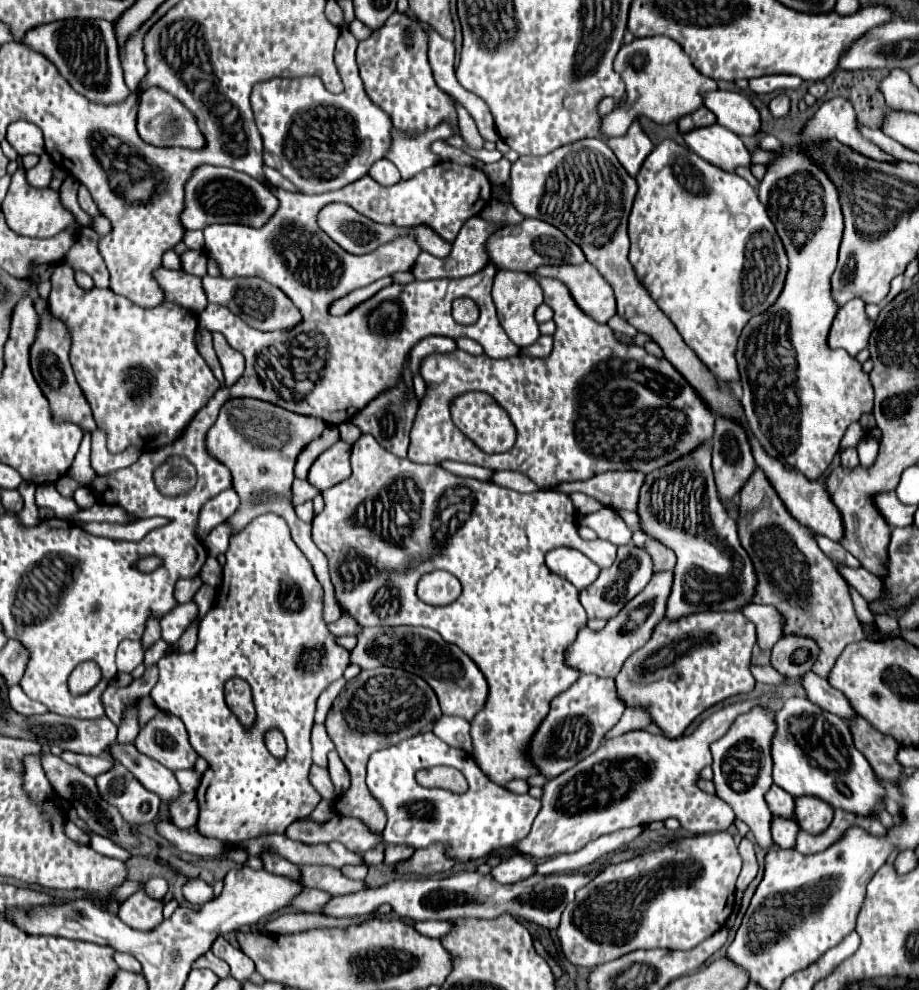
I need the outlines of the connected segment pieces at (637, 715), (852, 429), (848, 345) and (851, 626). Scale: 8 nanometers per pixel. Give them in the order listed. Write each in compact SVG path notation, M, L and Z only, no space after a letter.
M641 705L625 707L623 717L619 719L619 723L611 731L607 731L605 739L627 733L627 731L633 731L633 729L647 729L649 723L651 723L651 719L649 719L649 709L647 707L641 707Z
M859 422L851 424L841 440L839 453L850 447L857 448L863 435L864 431Z
M851 299L845 307L839 309L831 333L829 333L829 347L831 349L845 349L851 357L855 357L861 349L867 347L869 335L873 333L873 319L865 313L863 299Z
M755 467L751 479L741 489L741 517L737 523L741 545L753 559L759 579L753 603L775 605L785 615L785 633L809 635L819 643L821 653L813 671L827 679L841 651L849 643L867 637L853 611L845 579L835 569L833 561L819 549L813 531L805 529L789 515L759 467Z

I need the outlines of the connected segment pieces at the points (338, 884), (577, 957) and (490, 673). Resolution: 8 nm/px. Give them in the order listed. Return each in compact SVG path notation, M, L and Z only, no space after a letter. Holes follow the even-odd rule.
M307 865L307 867L299 867L299 869L303 873L303 885L327 891L333 897L357 893L357 891L363 891L365 887L369 887L365 881L345 879L345 875L339 869L335 869L335 867Z
M727 831L725 833L685 837L685 839L679 839L675 843L663 845L661 849L649 851L645 855L637 855L637 857L633 857L629 861L621 861L621 863L615 863L615 865L609 865L593 881L589 881L583 889L579 889L577 895L575 895L575 899L573 899L573 903L569 903L569 907L565 907L563 917L561 917L561 923L557 927L557 935L559 935L559 941L561 941L563 953L567 957L567 961L571 961L573 965L579 965L579 967L597 967L599 963L609 963L609 961L619 959L621 955L627 955L627 953L631 953L635 949L653 949L653 947L663 947L663 949L693 949L703 939L707 939L709 935L713 935L715 931L719 931L725 925L727 917L731 915L733 901L735 901L735 881L737 881L739 871L741 871L741 857L739 857L739 851L737 851L737 845L735 845L731 833L727 833Z
M361 437L355 445L353 445L353 453L351 453L351 467L353 467L353 473L351 473L351 477L346 479L345 481L337 484L337 487L329 487L329 491L325 491L323 493L323 499L325 499L325 509L313 519L313 541L317 543L317 547L327 555L327 559L329 559L329 571L331 571L331 579L333 579L333 585L335 585L335 591L337 591L337 601L339 601L339 605L345 609L345 611L349 611L355 619L357 619L357 623L363 623L363 625L421 625L421 627L429 627L429 629L435 629L445 641L449 641L449 643L455 643L459 649L463 649L475 663L477 663L477 667L483 671L483 675L485 675L485 679L487 679L487 683L489 683L489 699L487 699L487 703L485 703L485 709L483 711L479 711L477 713L477 717L471 721L471 737L473 737L473 759L477 761L477 765L481 767L481 771L493 781L493 783L497 783L497 785L505 785L505 783L509 783L511 779L529 779L529 777L533 777L533 775L539 775L539 771L537 771L537 767L533 767L533 763L529 763L529 759L525 759L525 743L529 743L529 739L533 739L533 731L537 731L537 725L541 725L541 719L545 719L545 715L549 713L549 703L551 703L551 699L553 697L557 697L561 691L565 691L565 689L569 689L579 677L581 677L581 673L579 671L573 671L573 667L569 667L569 665L565 665L565 651L569 649L569 643L573 643L573 639L577 637L577 631L579 631L579 627L581 625L585 625L587 623L587 615L585 615L585 609L581 607L581 603L579 603L579 593L575 591L575 587L569 583L569 581L565 581L565 579L559 579L559 575L555 575L553 571L549 571L549 567L545 565L545 553L547 551L551 551L551 549L555 549L555 547L571 547L571 549L577 549L577 551L581 551L581 553L585 553L593 563L597 563L599 565L599 569L607 569L613 561L615 561L615 551L617 551L617 547L613 545L613 543L609 543L609 541L601 541L601 539L595 539L595 541L583 541L581 537L579 537L579 533L577 533L577 523L575 523L575 505L573 505L573 501L571 501L571 515L569 515L569 511L567 511L567 501L569 501L569 495L567 493L561 493L561 491L555 491L555 489L547 489L547 491L535 491L535 493L529 493L529 495L523 495L523 493L517 493L517 491L509 491L509 489L505 489L505 487L499 487L499 485L495 485L495 483L491 483L491 481L479 481L479 479L469 479L469 477L457 477L457 475L453 475L451 471L447 471L447 469L441 469L441 465L419 465L419 463L413 463L413 461L409 461L409 459L401 459L401 457L397 457L397 455L393 455L393 453L389 453L389 451L385 451L373 437ZM397 477L409 477L409 479L413 479L417 485L419 485L419 489L423 491L423 505L421 505L421 519L417 521L417 523L412 523L410 526L409 535L403 537L403 547L401 545L391 545L391 543L385 543L385 507L381 507L379 509L379 505L377 503L381 503L383 501L383 497L387 497L387 491L383 491L383 489L387 489ZM435 569L443 569L443 571L449 571L449 573L453 573L459 581L461 581L461 585L463 585L463 593L459 595L459 599L457 601L453 601L453 603L449 603L449 605L445 605L445 607L433 607L433 605L427 605L427 603L423 603L423 601L419 601L419 597L415 595L415 587L417 587L417 581L419 581L419 577L423 575L423 573L429 573L429 571L435 571Z

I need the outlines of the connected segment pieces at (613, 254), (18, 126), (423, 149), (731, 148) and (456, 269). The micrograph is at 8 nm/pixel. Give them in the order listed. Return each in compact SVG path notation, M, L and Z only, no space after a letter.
M591 137L591 139L579 139L577 143L569 143L565 147L559 147L557 151L551 151L549 155L543 157L519 157L513 167L511 167L511 185L509 185L509 195L511 195L511 203L515 205L515 209L525 215L525 217L535 217L541 221L547 221L555 227L559 227L569 239L573 239L585 253L587 261L593 263L599 273L607 279L607 283L613 287L615 291L615 299L617 299L617 307L619 307L619 315L629 321L637 331L647 333L653 337L653 341L663 349L665 359L677 367L677 371L681 371L681 375L693 383L693 387L697 391L701 391L701 397L705 399L705 403L709 405L709 409L717 415L729 415L735 419L741 419L745 423L743 417L743 407L739 403L737 397L731 395L731 391L725 387L721 389L721 385L715 381L715 377L711 375L711 371L707 371L707 367L697 359L697 355L693 355L693 351L687 349L687 345L683 343L681 335L677 333L677 329L673 329L673 323L659 311L659 307L655 305L655 301L649 297L649 293L641 287L641 283L637 281L637 275L627 259L629 253L629 235L627 235L627 217L633 205L633 197L637 193L637 183L633 177L629 177L629 173L621 167L621 163L615 159L613 151L607 147L607 143L603 139Z
M15 121L9 125L7 129L7 141L11 143L11 147L23 157L27 153L35 153L35 155L43 155L45 147L43 147L43 135L41 129L29 121Z
M439 125L437 129L431 129L423 135L405 139L405 135L401 135L397 129L393 129L393 145L391 145L387 159L397 163L397 169L401 171L403 179L409 179L411 175L417 175L419 171L439 163L437 155L433 155L429 151L429 145L437 139L447 139L451 133L453 133L451 127Z
M709 125L683 135L685 145L701 159L721 167L723 171L735 171L737 167L751 167L751 153L743 145L741 137L727 131L721 125Z
M469 219L461 231L459 231L459 239L455 239L453 243L453 251L449 253L449 257L445 259L437 259L429 253L421 253L415 261L415 265L411 267L411 273L415 275L415 279L418 281L439 279L439 277L447 277L447 279L459 279L459 277L467 277L467 275L473 275L477 273L479 269L485 267L487 263L487 253L485 253L485 243L487 243L487 237L499 229L499 225L491 225L483 219Z

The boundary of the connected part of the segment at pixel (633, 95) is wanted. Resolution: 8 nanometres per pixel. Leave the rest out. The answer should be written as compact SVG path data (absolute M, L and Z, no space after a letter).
M643 37L623 45L615 59L615 71L627 85L627 111L647 115L655 123L673 123L703 107L703 95L717 91L715 79L701 75L691 59L669 37Z

